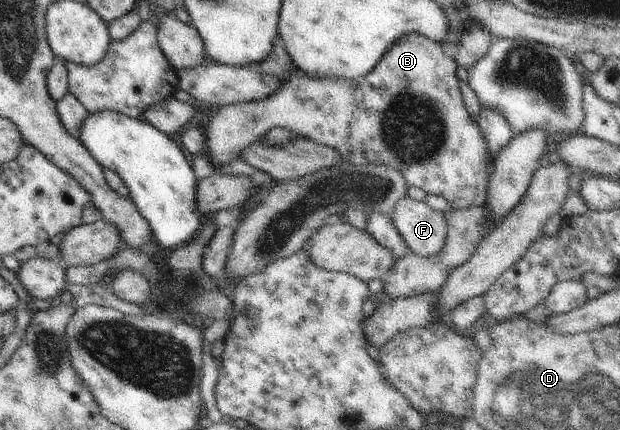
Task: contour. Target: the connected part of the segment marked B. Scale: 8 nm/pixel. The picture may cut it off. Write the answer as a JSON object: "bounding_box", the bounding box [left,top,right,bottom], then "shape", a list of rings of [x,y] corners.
{"bounding_box":[205,33,490,209],"shape":[[[410,33],[401,39],[396,40],[394,44],[386,51],[386,54],[380,59],[380,62],[366,76],[357,79],[347,78],[318,78],[318,76],[304,76],[291,74],[281,87],[278,87],[272,94],[261,98],[260,100],[250,101],[247,103],[234,103],[224,105],[219,109],[216,116],[209,123],[205,135],[205,152],[208,161],[218,171],[223,164],[230,164],[234,160],[241,158],[241,152],[256,139],[264,136],[271,128],[284,127],[291,131],[300,133],[302,137],[308,138],[330,148],[334,147],[335,151],[341,154],[344,162],[358,165],[386,165],[393,169],[403,172],[408,186],[418,186],[428,194],[442,195],[454,209],[467,209],[473,206],[480,206],[487,200],[487,188],[489,185],[490,166],[487,156],[487,146],[485,138],[479,131],[479,125],[473,121],[466,111],[466,106],[462,101],[462,92],[456,75],[457,62],[444,53],[442,45],[423,34]]]}

